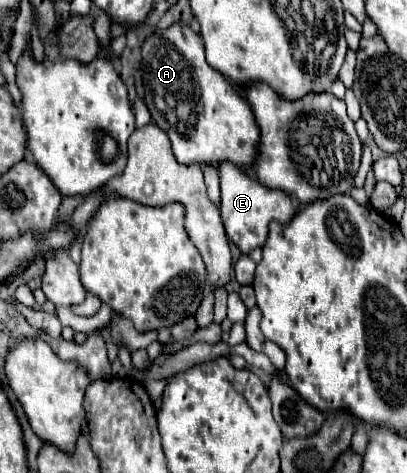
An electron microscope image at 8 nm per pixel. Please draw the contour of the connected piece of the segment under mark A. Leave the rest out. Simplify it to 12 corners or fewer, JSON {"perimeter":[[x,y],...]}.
{"perimeter":[[173,22],[143,42],[145,104],[181,164],[251,164],[255,116]]}

